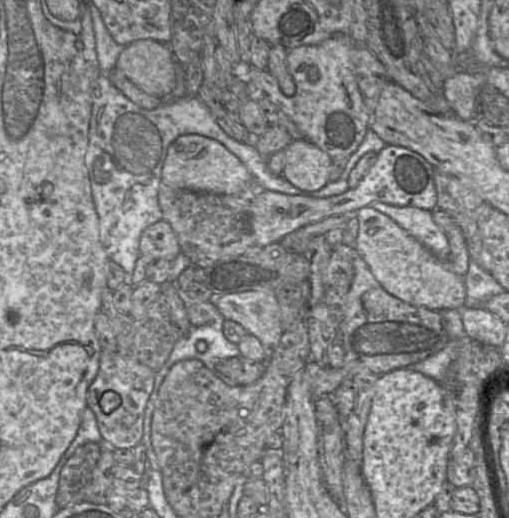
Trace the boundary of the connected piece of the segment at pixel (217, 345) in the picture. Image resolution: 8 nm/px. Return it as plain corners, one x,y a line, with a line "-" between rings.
223,320
203,326
191,326
188,333
180,337
165,363
155,375
154,390
159,390
162,378
177,361
185,359
200,360
219,380
229,386
240,385
232,378
226,378
215,368
218,358
231,358
241,355
238,346
230,342
223,333

